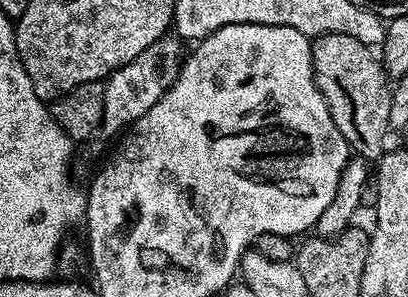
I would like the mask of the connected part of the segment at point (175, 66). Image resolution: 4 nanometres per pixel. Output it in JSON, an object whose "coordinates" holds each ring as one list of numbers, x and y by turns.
{"coordinates":[[167,36,156,40,156,44,148,44,136,60,124,64,119,70,111,72,104,82,104,116,102,117,101,133,121,135,123,131,134,125,140,116,144,116,172,88,178,78,184,61,183,43,177,37]]}

